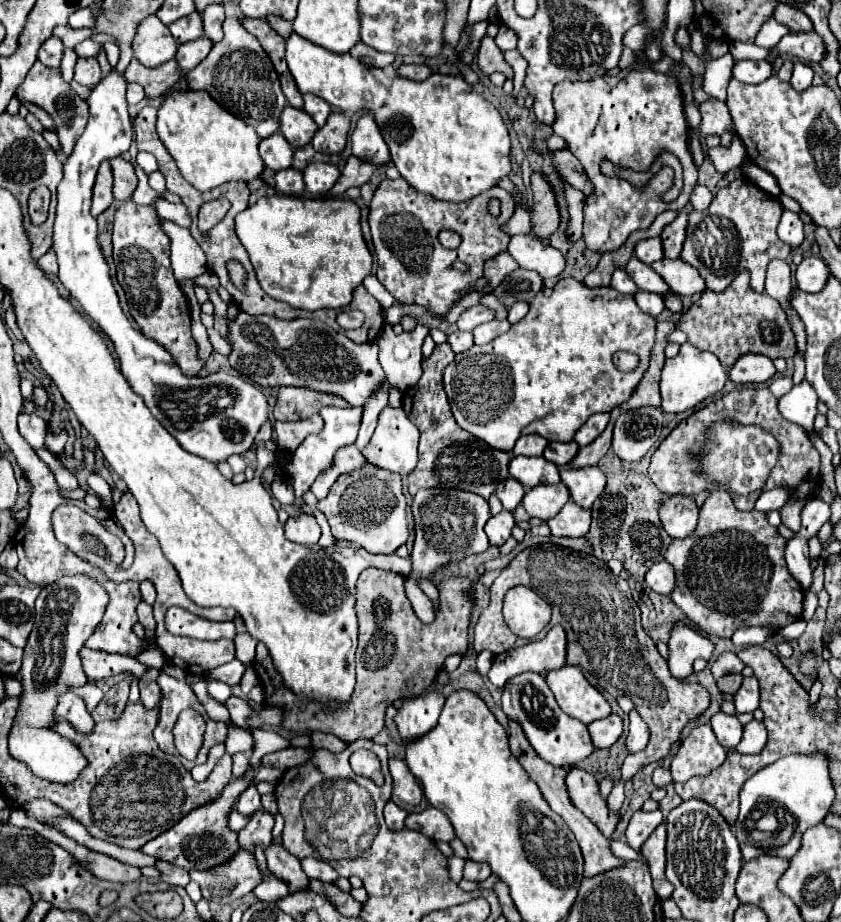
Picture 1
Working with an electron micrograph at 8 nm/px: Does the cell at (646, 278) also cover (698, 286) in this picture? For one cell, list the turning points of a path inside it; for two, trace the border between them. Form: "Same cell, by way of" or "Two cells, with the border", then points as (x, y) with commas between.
Two cells, with the border (651, 265), (651, 268), (665, 280), (666, 285), (669, 285), (670, 292)

